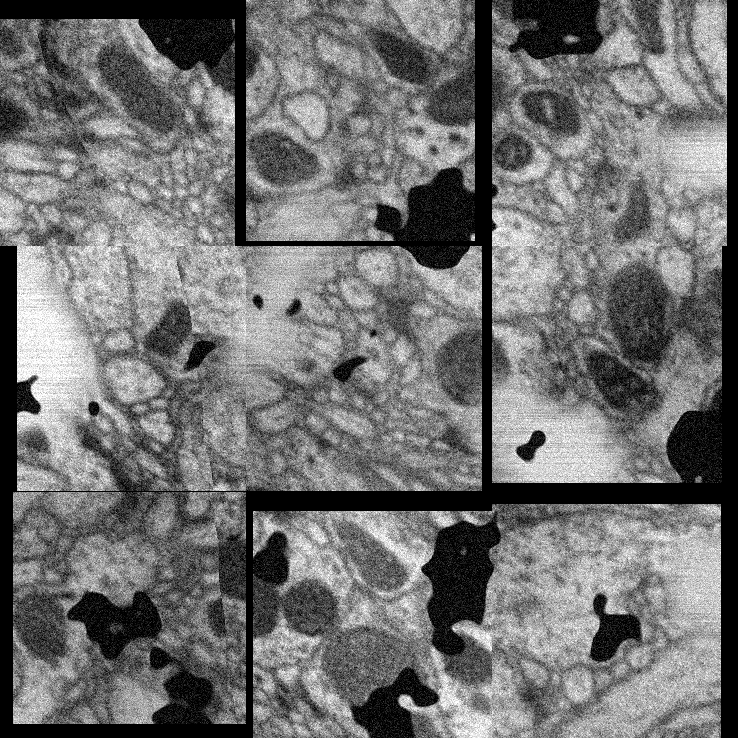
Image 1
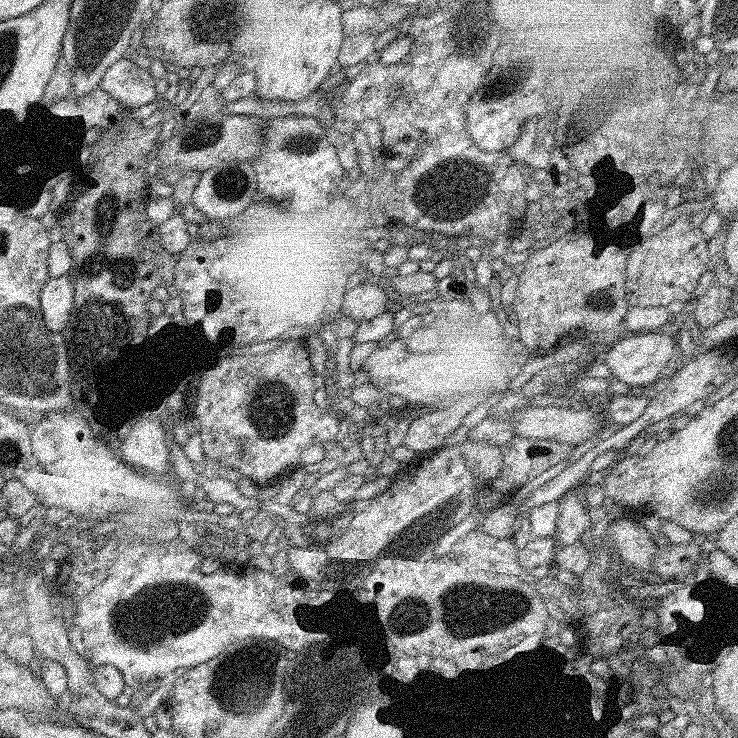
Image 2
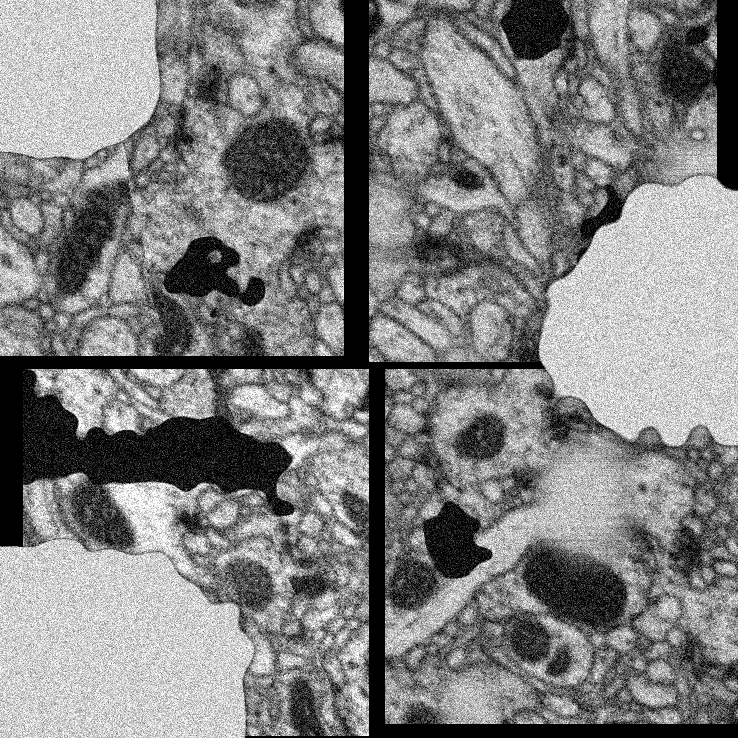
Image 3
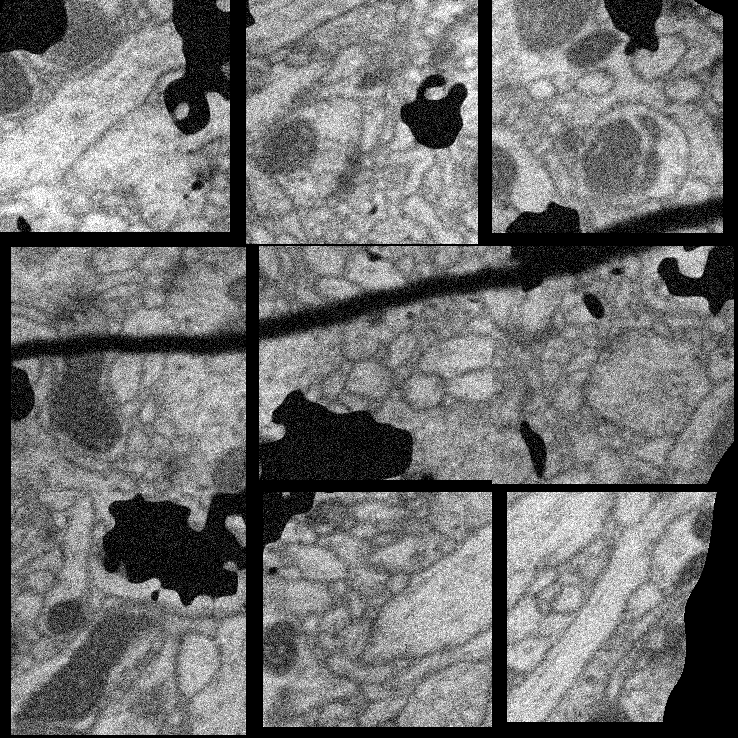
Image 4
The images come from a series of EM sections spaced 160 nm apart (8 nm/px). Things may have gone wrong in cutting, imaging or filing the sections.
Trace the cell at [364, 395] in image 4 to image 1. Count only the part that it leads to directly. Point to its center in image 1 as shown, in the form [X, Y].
[379, 267]

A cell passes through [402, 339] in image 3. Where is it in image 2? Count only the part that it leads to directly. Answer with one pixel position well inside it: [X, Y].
[425, 379]

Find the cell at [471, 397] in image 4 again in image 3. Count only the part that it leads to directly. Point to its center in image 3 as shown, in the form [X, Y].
[411, 317]

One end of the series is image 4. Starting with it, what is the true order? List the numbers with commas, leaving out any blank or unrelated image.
4, 3, 2, 1

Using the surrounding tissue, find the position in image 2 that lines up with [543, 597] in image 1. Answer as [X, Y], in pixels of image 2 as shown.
[150, 605]

